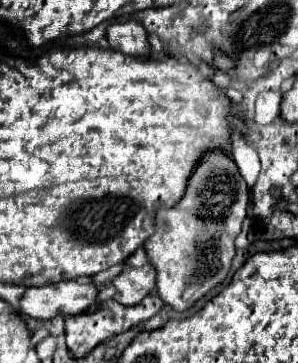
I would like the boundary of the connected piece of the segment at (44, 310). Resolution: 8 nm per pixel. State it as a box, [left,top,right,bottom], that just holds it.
[19,281,97,319]

